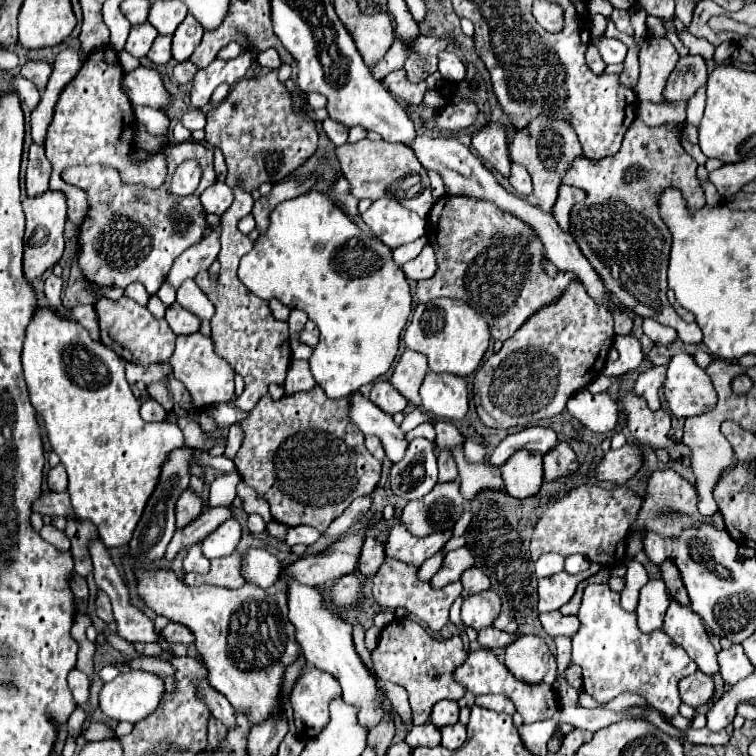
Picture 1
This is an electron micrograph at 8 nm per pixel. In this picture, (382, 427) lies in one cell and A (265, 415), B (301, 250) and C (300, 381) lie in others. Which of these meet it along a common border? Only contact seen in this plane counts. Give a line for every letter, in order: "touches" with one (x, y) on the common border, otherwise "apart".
A: touches (352, 422)
B: touches (352, 390)
C: apart

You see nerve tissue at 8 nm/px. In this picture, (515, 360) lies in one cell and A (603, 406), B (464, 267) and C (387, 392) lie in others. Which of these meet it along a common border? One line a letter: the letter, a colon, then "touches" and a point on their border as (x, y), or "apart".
A: touches (572, 396)
B: touches (539, 309)
C: apart

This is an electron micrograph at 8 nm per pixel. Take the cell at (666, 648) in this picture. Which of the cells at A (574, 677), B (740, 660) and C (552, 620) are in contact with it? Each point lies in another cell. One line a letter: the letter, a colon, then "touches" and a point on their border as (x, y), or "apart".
A: touches (582, 673)
B: apart
C: touches (578, 628)

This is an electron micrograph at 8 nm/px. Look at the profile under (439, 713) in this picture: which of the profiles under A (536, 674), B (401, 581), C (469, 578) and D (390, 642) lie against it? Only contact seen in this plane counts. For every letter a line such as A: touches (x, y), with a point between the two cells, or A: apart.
A: apart
B: apart
C: apart
D: touches (436, 703)

